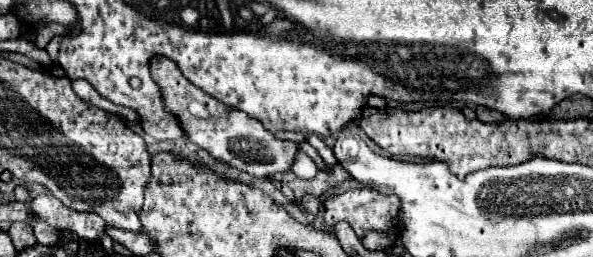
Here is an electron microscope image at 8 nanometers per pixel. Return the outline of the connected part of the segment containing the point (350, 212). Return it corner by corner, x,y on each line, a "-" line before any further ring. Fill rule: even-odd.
365,188
365,190
349,190
341,196
329,198
325,202
325,224
335,226
337,222
349,222
351,228
359,238
363,238
369,230
394,230
399,229
399,198
397,196
385,196
377,190

